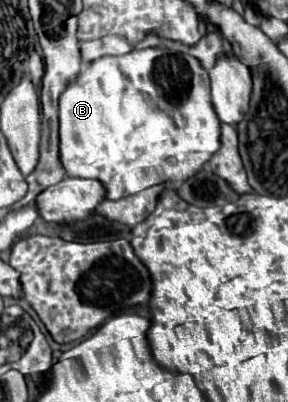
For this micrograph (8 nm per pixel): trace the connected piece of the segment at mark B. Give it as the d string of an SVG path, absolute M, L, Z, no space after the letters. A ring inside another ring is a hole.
M157 46L157 48L143 48L143 50L133 50L123 56L107 56L107 58L97 58L95 62L89 62L85 68L81 68L79 76L67 90L59 96L59 160L63 162L63 168L67 176L77 176L77 178L93 178L99 180L105 186L105 198L107 200L119 200L129 194L137 194L149 186L163 184L163 182L181 182L191 178L191 174L197 174L201 166L219 150L219 130L221 122L215 114L215 108L211 104L211 92L209 92L209 76L205 68L199 64L197 58Z

